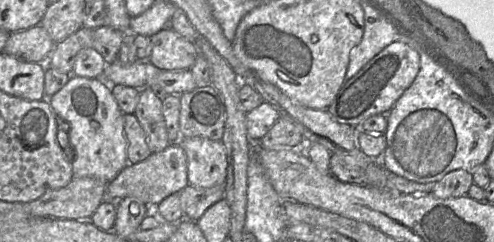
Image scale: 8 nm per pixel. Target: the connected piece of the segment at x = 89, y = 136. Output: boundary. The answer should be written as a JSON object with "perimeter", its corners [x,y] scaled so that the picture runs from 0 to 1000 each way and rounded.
{"perimeter":[[[144,310],[142,335],[123,372],[119,372],[113,388],[105,393],[103,401],[95,405],[107,463],[111,467],[117,500],[121,504],[121,599],[126,603],[128,620],[130,620],[130,599],[134,603],[136,620],[140,620],[134,587],[134,566],[136,566],[142,603],[150,624],[150,649],[146,669],[146,711],[150,736],[188,731],[202,740],[215,756],[223,756],[261,678],[257,653],[257,574],[253,562],[253,533],[251,533],[253,471],[249,471],[247,459],[243,455],[237,417],[227,388],[225,351],[239,351],[239,347],[223,347],[221,339],[215,339],[204,322],[184,326],[184,322],[168,322],[162,314]]]}

